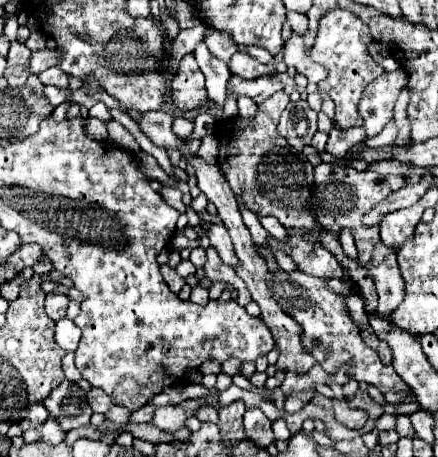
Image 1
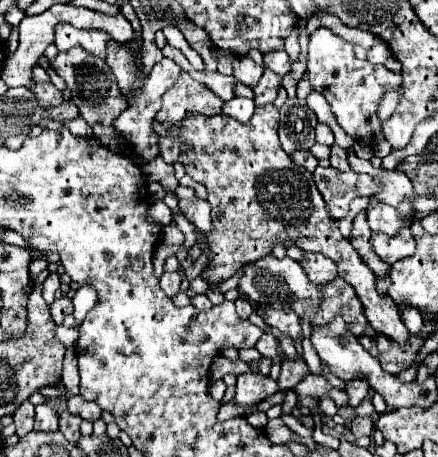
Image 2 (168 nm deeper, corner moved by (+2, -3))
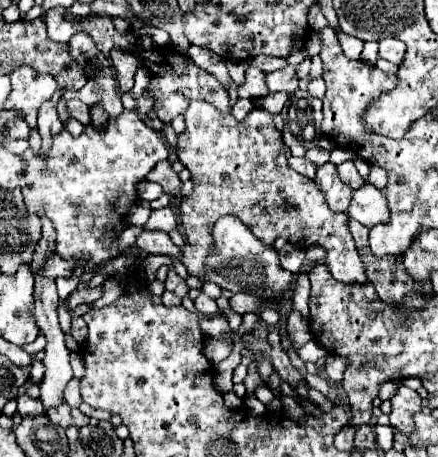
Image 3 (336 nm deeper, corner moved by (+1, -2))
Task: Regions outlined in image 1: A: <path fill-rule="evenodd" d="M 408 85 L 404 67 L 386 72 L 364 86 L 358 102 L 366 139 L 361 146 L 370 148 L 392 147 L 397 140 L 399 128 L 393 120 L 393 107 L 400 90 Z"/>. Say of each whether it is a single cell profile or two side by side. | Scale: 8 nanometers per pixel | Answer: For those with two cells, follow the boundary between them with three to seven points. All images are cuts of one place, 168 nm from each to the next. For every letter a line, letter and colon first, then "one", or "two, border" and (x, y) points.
A: two, border (392, 119), (378, 133), (366, 139)

